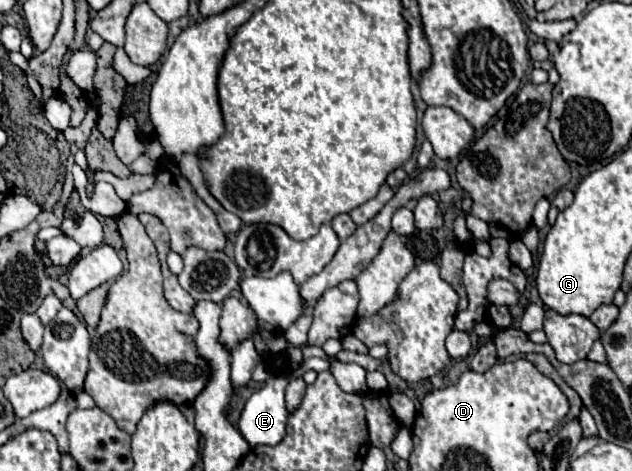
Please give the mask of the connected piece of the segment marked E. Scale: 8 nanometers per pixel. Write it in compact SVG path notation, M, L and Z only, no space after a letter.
M310 357L302 369L296 369L296 371L288 371L288 373L274 373L270 375L270 379L264 383L264 387L256 393L252 393L252 397L246 401L244 409L242 409L242 415L240 415L240 421L238 421L238 429L242 433L242 437L252 445L276 445L282 441L282 437L286 435L286 421L288 421L288 411L286 411L286 405L284 405L284 389L290 381L298 379L304 375L304 371L326 371L328 369L328 361L326 359L318 359L318 357Z

